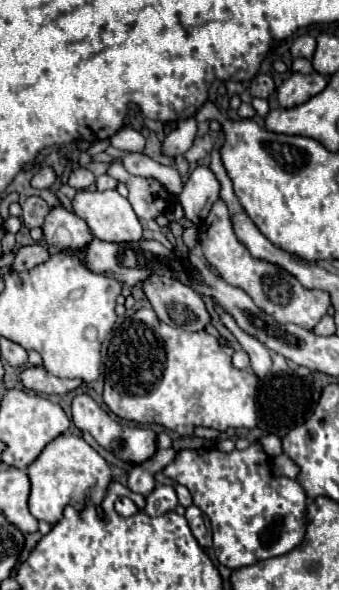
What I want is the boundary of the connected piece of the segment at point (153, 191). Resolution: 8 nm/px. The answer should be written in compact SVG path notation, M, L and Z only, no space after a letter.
M115 161L107 169L107 175L115 177L117 181L127 185L129 203L139 219L155 219L157 215L165 213L169 209L169 205L173 203L173 197L167 193L167 189L163 185L159 185L159 181L135 177L135 175L127 173L119 161Z

